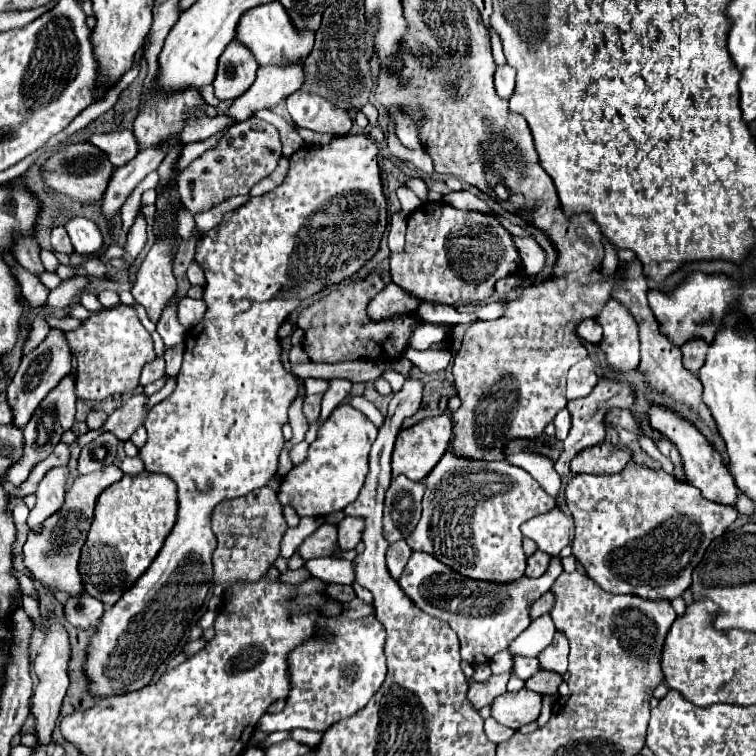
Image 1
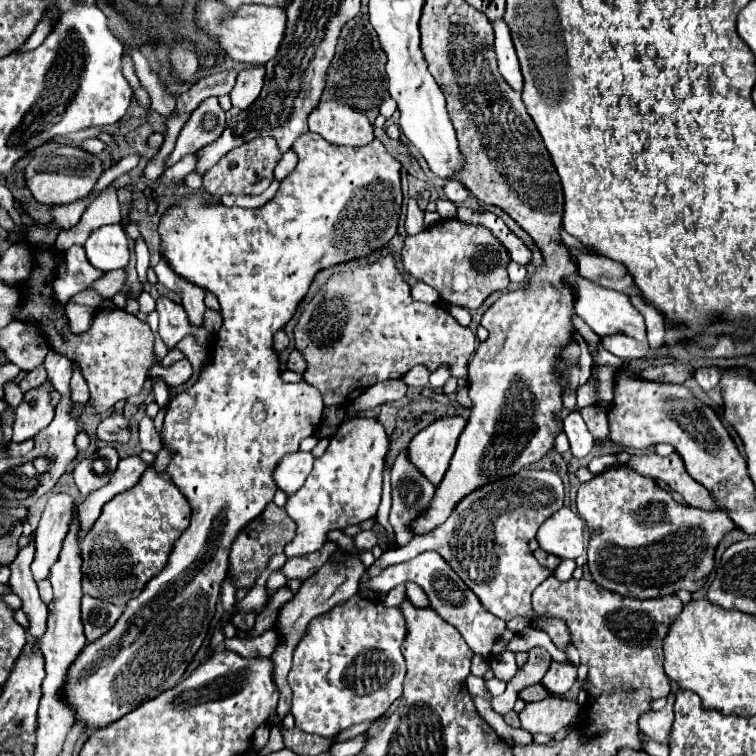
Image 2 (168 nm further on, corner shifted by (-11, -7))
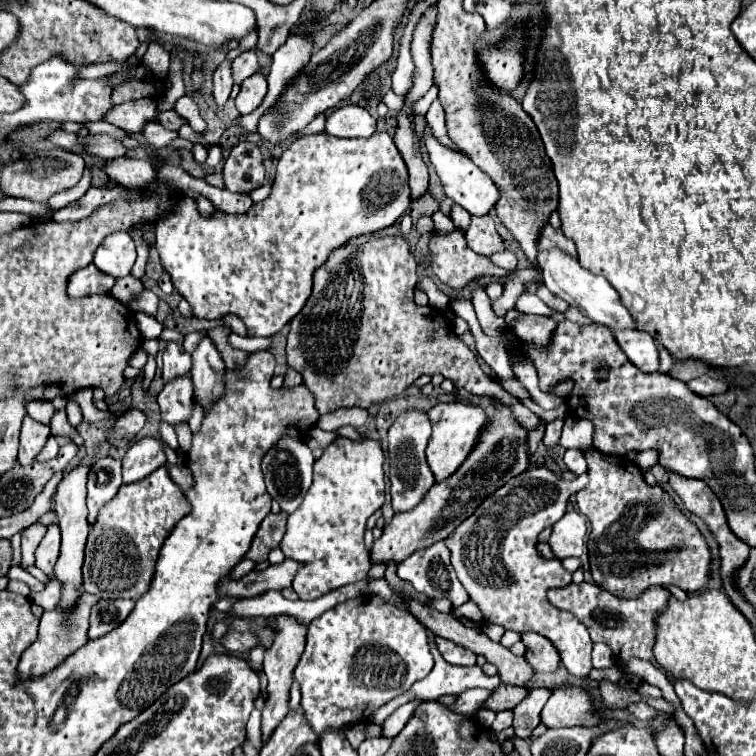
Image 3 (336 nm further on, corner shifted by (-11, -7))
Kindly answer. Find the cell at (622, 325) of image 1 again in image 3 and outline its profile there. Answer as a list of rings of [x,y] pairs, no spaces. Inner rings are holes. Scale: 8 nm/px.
[[[540,251],[538,253],[538,263],[544,271],[544,285],[554,295],[568,301],[572,307],[576,307],[582,315],[592,319],[596,325],[604,325],[610,331],[636,329],[636,321],[632,319],[628,309],[624,309],[620,295],[616,293],[616,289],[604,277],[590,273],[576,259],[568,257],[564,251]]]

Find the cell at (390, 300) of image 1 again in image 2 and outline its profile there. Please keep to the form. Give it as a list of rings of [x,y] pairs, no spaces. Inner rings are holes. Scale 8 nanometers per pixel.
[[[418,281],[418,283],[414,285],[412,297],[414,297],[416,301],[424,301],[424,303],[436,303],[436,299],[440,299],[440,295],[436,293],[436,289],[432,289],[430,285],[426,285],[426,283],[422,283],[422,281]]]

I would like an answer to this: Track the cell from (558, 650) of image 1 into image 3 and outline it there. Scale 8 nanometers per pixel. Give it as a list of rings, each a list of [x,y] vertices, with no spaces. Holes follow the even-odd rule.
[[[538,687],[538,689],[532,689],[530,695],[520,705],[516,705],[516,709],[514,709],[516,737],[528,737],[530,731],[540,723],[542,705],[548,701],[550,695],[552,695],[552,689]]]

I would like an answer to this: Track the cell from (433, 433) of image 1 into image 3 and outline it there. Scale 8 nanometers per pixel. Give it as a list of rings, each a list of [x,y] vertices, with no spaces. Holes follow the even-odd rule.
[[[438,403],[428,411],[428,419],[432,423],[432,437],[428,441],[426,459],[428,459],[428,465],[430,465],[436,481],[444,481],[460,467],[464,457],[468,457],[468,453],[472,451],[472,445],[476,443],[476,437],[478,437],[480,429],[486,425],[488,417],[476,405]]]

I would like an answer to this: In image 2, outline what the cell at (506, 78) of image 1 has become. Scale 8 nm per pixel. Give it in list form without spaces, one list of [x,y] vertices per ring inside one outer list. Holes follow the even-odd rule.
[[[504,21],[494,23],[494,51],[500,67],[500,75],[508,81],[514,91],[522,91],[522,73],[518,65],[518,57],[514,51],[514,43],[510,37],[510,29]]]

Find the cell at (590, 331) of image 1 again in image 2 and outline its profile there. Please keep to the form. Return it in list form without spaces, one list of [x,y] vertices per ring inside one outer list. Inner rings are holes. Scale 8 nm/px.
[[[608,335],[602,337],[604,349],[608,349],[612,355],[624,359],[624,361],[638,361],[644,359],[650,351],[650,345],[646,341],[632,341],[626,335]]]

